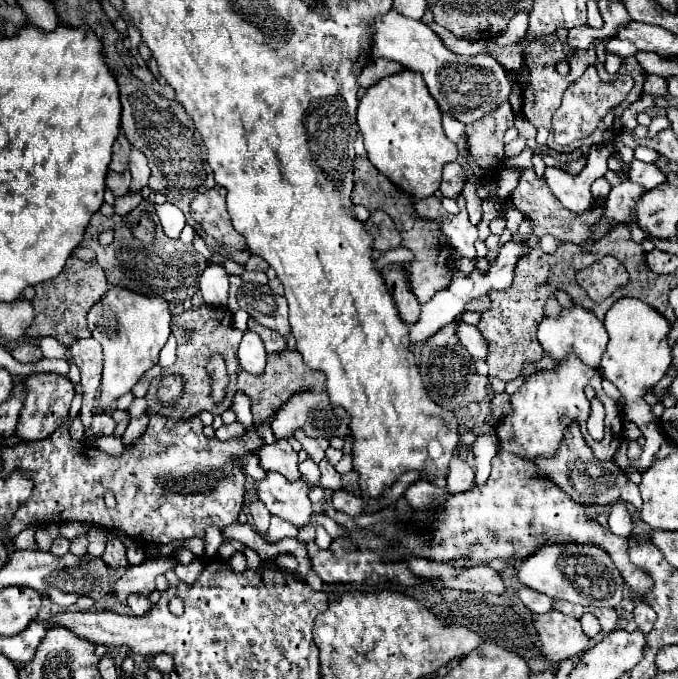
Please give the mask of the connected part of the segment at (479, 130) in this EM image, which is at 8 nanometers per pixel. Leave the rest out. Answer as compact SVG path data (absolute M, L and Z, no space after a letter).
M501 103L487 119L469 125L469 151L485 171L493 171L495 165L505 161L503 133L513 125L513 117L511 105Z

